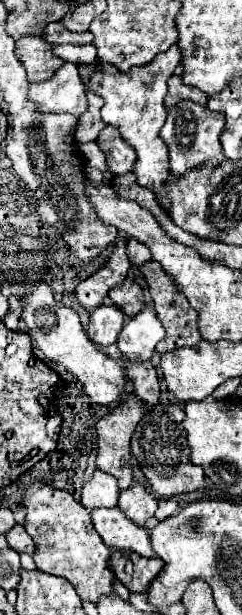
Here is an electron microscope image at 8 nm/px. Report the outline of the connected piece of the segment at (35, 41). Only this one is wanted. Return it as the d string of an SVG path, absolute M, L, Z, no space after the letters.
M22 37L16 41L16 57L24 65L30 83L46 81L58 67L64 65L60 57L52 53L52 45L44 37Z

